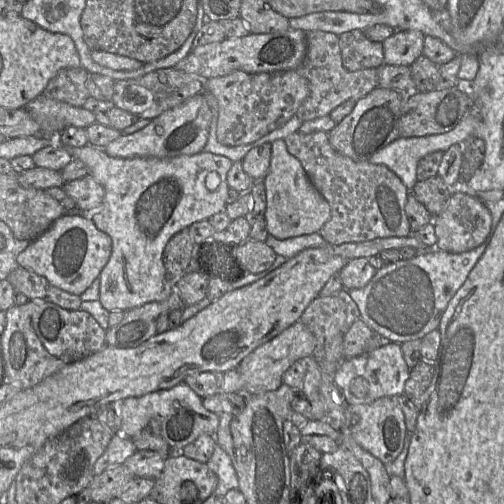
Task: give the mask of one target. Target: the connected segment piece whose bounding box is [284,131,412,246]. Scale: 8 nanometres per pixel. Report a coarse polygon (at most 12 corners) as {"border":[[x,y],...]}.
{"border":[[323,131],[284,142],[331,217],[328,245],[412,234],[410,192]]}

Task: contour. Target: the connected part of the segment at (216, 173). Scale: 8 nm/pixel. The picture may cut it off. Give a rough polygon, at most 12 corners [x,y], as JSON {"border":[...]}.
{"border":[[63,146],[105,190],[109,312],[167,300],[165,246],[225,210],[233,161]]}

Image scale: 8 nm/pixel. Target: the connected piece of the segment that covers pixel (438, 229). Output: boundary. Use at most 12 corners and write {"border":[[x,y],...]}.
{"border":[[454,191],[433,219],[436,249],[462,253],[489,236],[492,217]]}

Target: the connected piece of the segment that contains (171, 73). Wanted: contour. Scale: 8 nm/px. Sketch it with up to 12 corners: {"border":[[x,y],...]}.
{"border":[[172,67],[116,81],[114,107],[154,119],[203,91]]}

